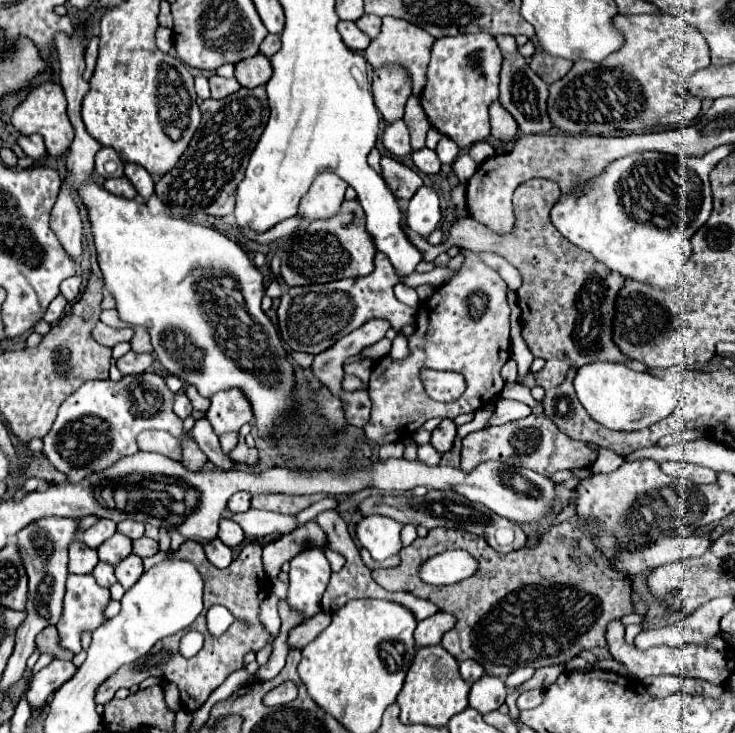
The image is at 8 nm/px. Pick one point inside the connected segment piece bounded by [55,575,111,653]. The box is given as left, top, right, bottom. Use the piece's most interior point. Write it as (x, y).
(85, 601)

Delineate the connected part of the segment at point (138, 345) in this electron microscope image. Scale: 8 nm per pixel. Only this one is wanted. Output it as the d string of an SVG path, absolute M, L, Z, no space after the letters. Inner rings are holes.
M129 325L135 335L131 339L131 349L135 353L153 353L153 345L149 343L149 333L145 331L145 327L139 327L139 325Z

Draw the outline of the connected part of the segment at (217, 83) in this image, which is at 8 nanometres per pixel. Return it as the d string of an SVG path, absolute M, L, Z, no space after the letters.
M213 75L209 79L209 85L211 85L211 97L213 99L223 99L223 97L241 89L237 79L225 79L225 77L219 77L219 75Z

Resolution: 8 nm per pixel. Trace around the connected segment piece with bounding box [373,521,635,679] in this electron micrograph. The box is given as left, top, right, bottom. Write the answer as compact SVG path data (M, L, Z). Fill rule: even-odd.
M563 521L561 525L555 525L549 529L547 535L539 541L535 547L523 547L513 553L497 553L487 545L487 541L479 535L473 535L469 531L461 529L445 529L437 527L427 533L427 537L417 537L409 547L403 547L401 553L401 567L395 569L375 569L373 579L389 589L389 591L409 591L417 597L425 597L431 603L435 603L441 611L457 615L457 625L453 631L443 635L441 645L457 659L473 659L485 667L487 675L505 679L509 673L513 673L519 667L545 667L555 663L567 663L573 657L577 657L585 649L605 647L605 629L607 623L613 619L621 619L635 611L635 605L631 601L631 585L629 577L615 567L603 555L593 543L583 535L583 531L575 529L573 523ZM573 547L583 547L585 555L589 557L589 563L579 563L571 557ZM447 549L465 549L479 561L479 571L471 579L459 581L459 585L427 585L417 579L417 567L437 553L443 553Z

